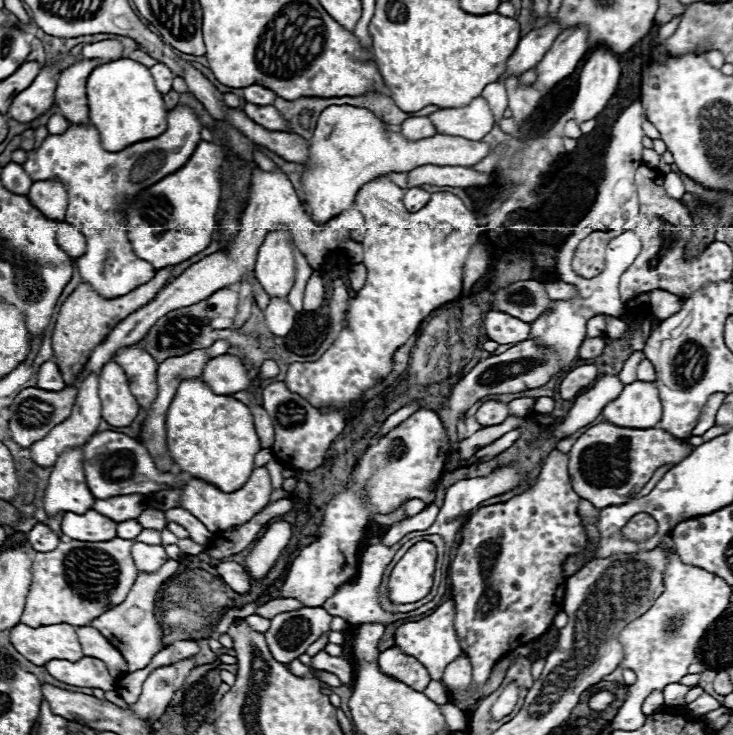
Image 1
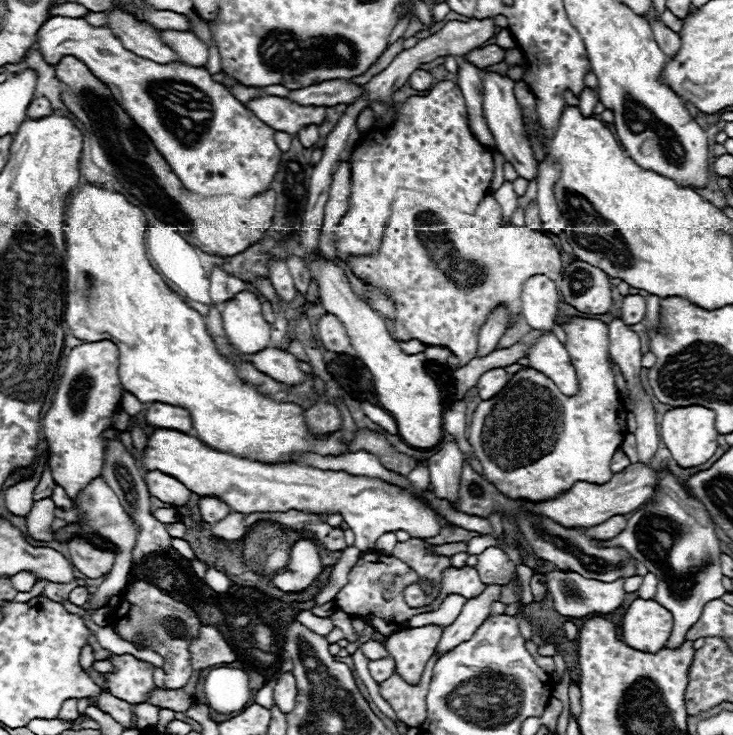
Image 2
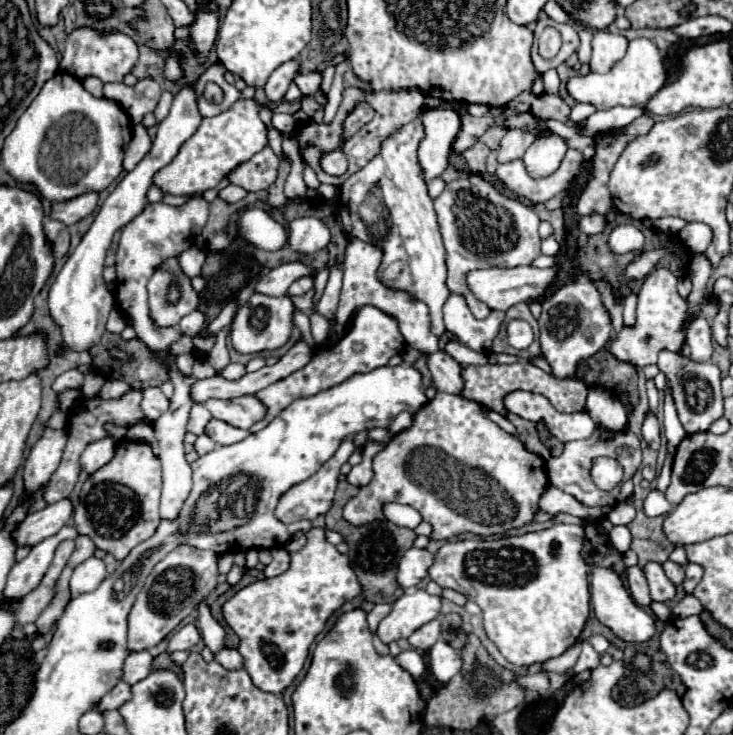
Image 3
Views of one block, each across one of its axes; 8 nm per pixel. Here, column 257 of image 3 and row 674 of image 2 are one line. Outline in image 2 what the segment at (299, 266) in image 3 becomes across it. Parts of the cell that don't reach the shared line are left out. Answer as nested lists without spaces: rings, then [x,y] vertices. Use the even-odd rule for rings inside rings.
[[[288,672],[288,674],[282,674],[278,678],[278,684],[274,688],[274,704],[284,712],[292,712],[294,706],[296,706],[296,680],[294,676]]]

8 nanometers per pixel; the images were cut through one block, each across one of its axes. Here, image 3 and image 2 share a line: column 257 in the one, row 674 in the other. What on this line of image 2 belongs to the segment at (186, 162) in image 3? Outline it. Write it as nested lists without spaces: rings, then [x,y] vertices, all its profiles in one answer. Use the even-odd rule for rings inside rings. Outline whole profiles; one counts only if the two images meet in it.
[[[112,654],[108,658],[114,666],[114,672],[106,672],[106,692],[112,696],[128,702],[128,704],[140,704],[148,700],[148,694],[156,690],[154,684],[154,672],[152,664],[134,658],[132,654]]]

